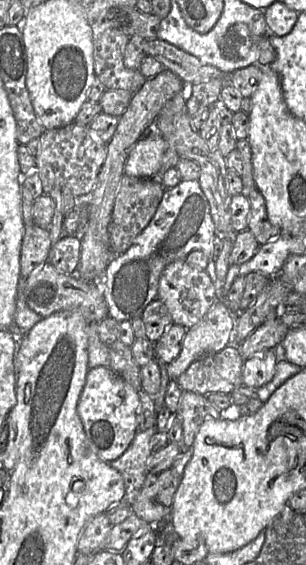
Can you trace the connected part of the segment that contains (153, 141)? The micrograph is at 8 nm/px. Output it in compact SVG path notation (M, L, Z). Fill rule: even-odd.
M157 131L147 132L132 148L125 162L124 175L142 179L155 177L167 146Z

